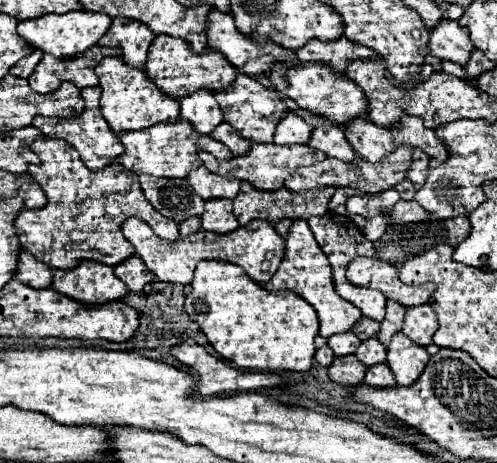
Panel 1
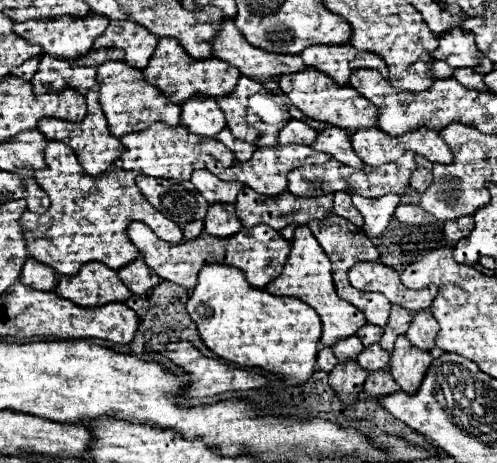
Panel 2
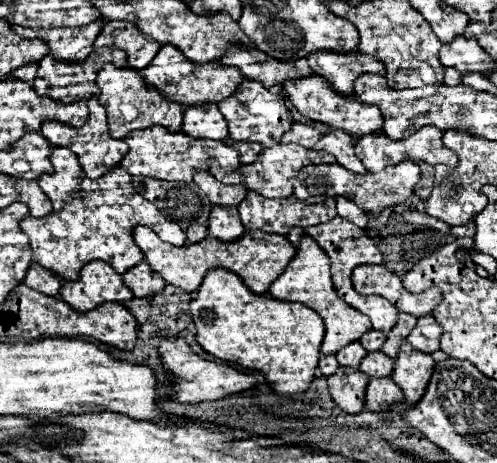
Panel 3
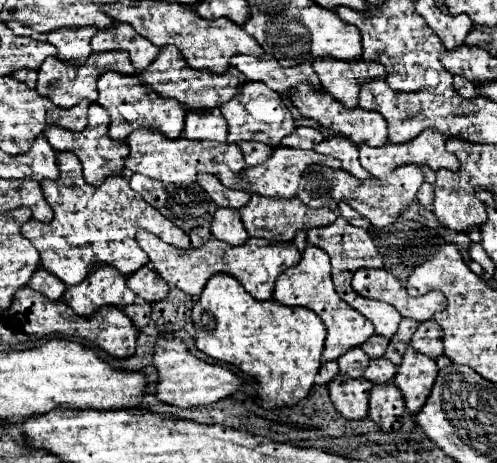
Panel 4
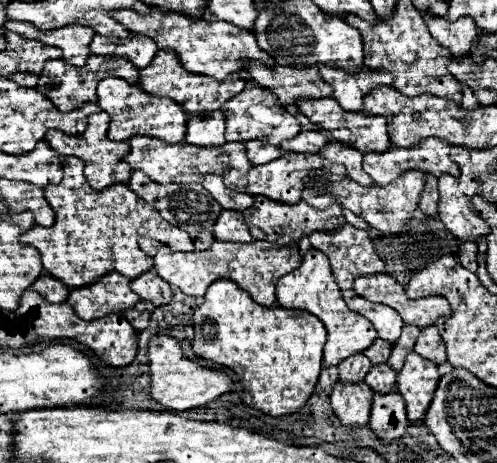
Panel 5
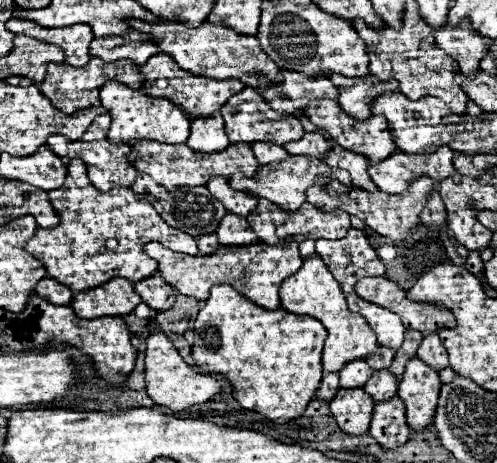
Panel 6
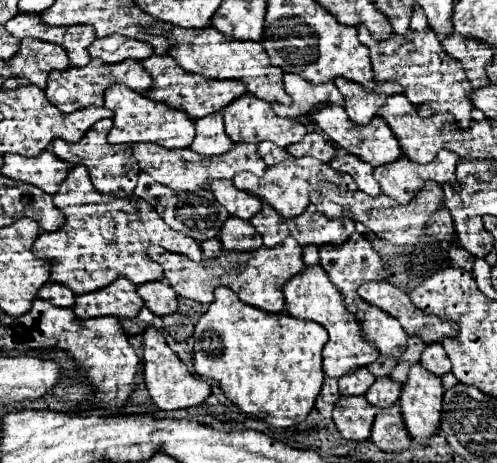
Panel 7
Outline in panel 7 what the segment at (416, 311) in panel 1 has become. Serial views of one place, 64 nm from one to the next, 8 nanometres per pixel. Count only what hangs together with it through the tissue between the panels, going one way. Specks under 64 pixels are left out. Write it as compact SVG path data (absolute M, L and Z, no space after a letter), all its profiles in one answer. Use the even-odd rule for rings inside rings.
M426 344L424 352L422 352L422 358L420 358L420 364L436 376L442 376L442 374L450 372L450 368L452 368L442 344Z

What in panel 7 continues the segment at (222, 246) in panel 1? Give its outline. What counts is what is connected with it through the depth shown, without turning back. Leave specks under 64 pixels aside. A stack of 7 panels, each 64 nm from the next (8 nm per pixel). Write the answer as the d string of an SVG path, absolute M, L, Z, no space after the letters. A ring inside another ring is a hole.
M292 242L292 244L278 244L274 248L264 248L260 246L258 250L252 252L228 252L224 250L218 258L212 260L200 260L192 262L190 258L182 254L172 254L160 246L150 246L148 256L158 262L164 270L166 282L176 290L178 296L210 304L212 292L216 286L228 286L232 288L238 298L250 306L256 306L264 312L282 312L284 310L284 294L282 286L288 278L298 274L304 268L302 260L302 246Z

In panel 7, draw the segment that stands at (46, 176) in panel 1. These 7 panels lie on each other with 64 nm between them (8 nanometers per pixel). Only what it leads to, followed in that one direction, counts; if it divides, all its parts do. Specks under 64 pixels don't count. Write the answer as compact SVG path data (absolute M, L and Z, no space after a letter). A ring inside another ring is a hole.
M76 164L68 172L52 198L56 208L66 216L66 222L56 232L42 232L36 244L32 244L32 252L52 262L52 282L68 286L76 296L104 288L118 278L128 278L132 284L163 280L162 267L146 254L150 244L184 254L196 262L202 260L196 240L168 228L158 212L150 204L144 204L144 200L136 200L134 196L120 198L94 190L88 170L82 164Z

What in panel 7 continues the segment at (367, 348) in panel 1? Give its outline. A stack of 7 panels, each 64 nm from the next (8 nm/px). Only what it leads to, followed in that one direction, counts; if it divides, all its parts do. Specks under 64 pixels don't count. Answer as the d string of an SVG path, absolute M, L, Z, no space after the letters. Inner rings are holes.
M382 376L374 380L372 388L368 388L366 400L378 408L386 408L386 406L392 406L400 398L400 392L402 392L400 384L392 382L392 378L388 376Z

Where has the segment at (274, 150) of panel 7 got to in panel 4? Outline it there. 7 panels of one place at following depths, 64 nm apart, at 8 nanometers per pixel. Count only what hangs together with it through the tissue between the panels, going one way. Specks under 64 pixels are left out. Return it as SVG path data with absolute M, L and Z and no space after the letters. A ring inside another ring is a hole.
M244 142L244 144L240 144L240 148L242 148L242 154L244 154L246 166L262 164L272 152L272 148L268 148L266 144L260 144L260 142Z

